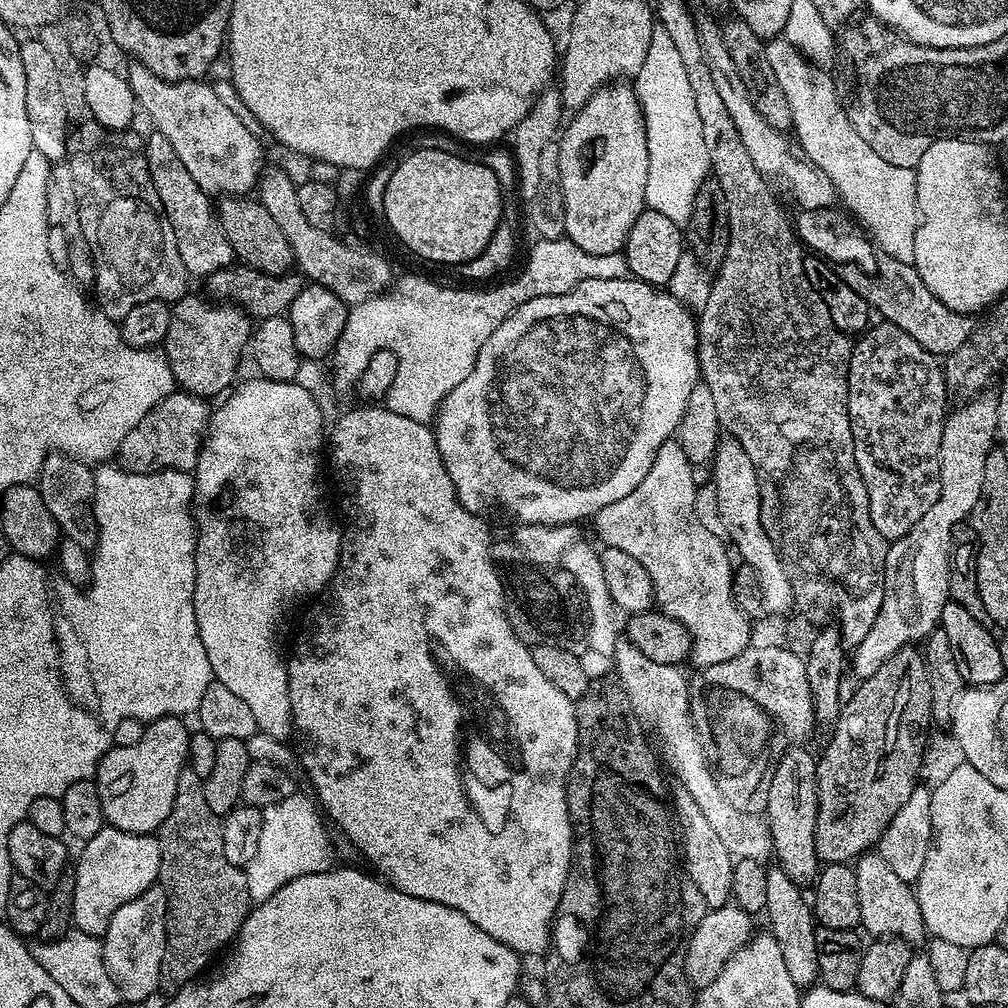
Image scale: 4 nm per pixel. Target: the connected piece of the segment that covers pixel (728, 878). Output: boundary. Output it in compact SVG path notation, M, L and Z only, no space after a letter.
M673 783L670 788L670 808L674 813L674 823L678 829L678 844L682 849L682 863L684 872L698 886L705 905L709 909L722 908L729 903L732 894L732 865L734 857L726 850L726 846L719 840L718 834L710 822L706 822L706 814L702 814L698 802L690 795L690 790L680 783Z

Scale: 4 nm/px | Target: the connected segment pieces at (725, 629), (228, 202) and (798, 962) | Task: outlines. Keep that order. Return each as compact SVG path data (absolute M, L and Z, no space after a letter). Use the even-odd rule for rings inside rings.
M669 438L662 442L662 446L658 446L658 454L654 454L654 462L650 462L646 478L642 478L642 482L638 482L638 486L630 490L626 498L618 498L618 502L602 506L602 510L595 514L594 523L596 532L600 535L601 545L630 554L630 558L635 558L646 570L646 574L650 574L655 607L670 618L682 622L682 626L686 626L692 639L691 663L696 663L697 669L703 670L718 662L730 662L730 658L742 654L749 648L750 620L736 604L733 592L734 560L725 541L719 535L716 537L696 517L698 485L694 482L693 467L686 458L679 440Z
M226 196L215 205L216 219L226 234L226 242L230 242L233 257L245 265L257 268L271 276L283 276L293 267L294 261L290 242L282 230L278 230L278 222L270 218L270 210L266 210L255 199L243 196Z
M772 866L766 874L766 906L763 915L768 916L770 935L782 949L782 959L786 961L786 971L798 986L812 986L820 979L818 950L815 949L815 934L818 927L814 913L806 896L803 896L801 885L795 884L788 875Z

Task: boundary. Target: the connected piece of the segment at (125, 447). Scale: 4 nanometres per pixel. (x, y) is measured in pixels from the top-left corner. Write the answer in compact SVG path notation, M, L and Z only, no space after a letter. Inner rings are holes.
M173 390L169 396L162 398L158 406L122 438L122 444L118 453L118 460L123 467L130 472L158 472L161 468L172 468L175 472L191 473L200 460L200 444L204 441L204 431L208 429L208 418L210 415L209 401L202 396L191 396L183 390Z

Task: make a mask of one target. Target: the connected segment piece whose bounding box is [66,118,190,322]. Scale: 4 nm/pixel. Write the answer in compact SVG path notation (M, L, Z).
M85 119L71 129L66 163L74 174L74 194L78 198L82 234L92 248L92 257L96 263L94 291L100 299L100 311L111 320L119 322L142 302L175 302L189 295L190 277L178 254L178 242L174 242L174 230L166 218L158 190L154 190L141 137L136 137L132 130L120 130L113 134L97 120Z

